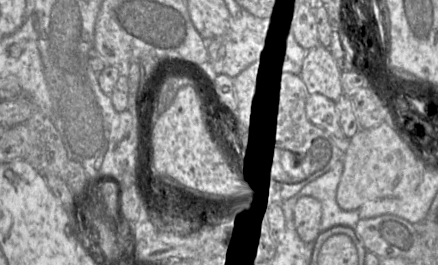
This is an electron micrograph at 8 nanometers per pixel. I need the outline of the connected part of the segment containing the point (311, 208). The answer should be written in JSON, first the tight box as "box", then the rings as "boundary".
{"box":[293,196,321,243],"boundary":[[[302,196],[296,201],[293,214],[299,238],[305,243],[313,243],[320,233],[321,203],[313,197]]]}

